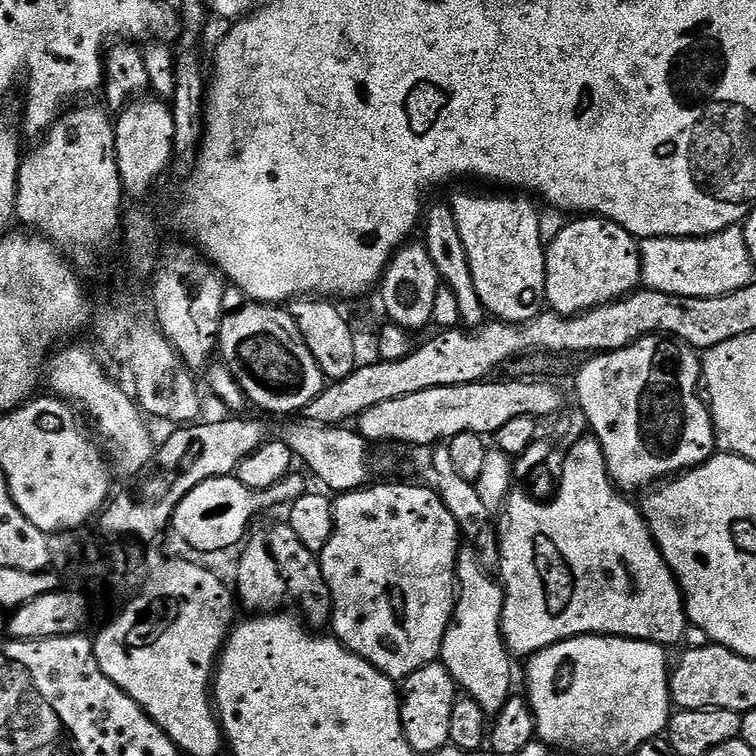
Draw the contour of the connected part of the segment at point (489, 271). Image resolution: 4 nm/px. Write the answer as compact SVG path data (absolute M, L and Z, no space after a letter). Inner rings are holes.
M460 192L450 200L452 213L456 215L458 234L462 234L462 246L466 246L466 258L470 258L470 274L474 274L474 290L478 290L478 298L482 298L482 306L489 317L506 324L524 324L539 316L546 301L546 248L539 241L540 212L531 204L529 197L524 194L504 194L508 196L479 196L476 192Z

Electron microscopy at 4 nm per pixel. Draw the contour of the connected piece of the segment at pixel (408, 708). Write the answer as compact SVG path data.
M443 663L427 664L403 681L400 692L400 721L404 737L413 753L428 752L435 754L440 748L450 744L450 713L454 711L454 702L458 695L458 684L453 673Z

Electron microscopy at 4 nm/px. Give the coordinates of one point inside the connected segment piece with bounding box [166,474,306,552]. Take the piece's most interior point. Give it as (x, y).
(213, 516)

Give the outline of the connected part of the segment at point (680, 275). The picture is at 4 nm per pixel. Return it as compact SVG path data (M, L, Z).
M733 226L712 236L692 236L688 240L669 236L640 240L640 278L643 287L680 297L718 297L746 287L754 280L754 261L748 253L744 234L743 227Z

